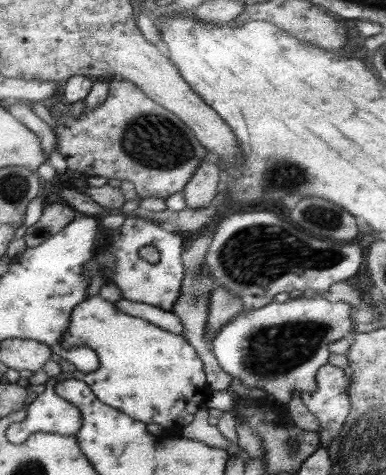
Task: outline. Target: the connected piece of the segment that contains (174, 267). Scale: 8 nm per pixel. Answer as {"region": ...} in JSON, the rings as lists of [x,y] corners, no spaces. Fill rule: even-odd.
{"region":[[[126,215],[123,225],[118,229],[108,229],[101,253],[110,252],[115,258],[114,271],[104,272],[108,281],[121,289],[124,298],[133,302],[144,302],[161,310],[171,311],[181,294],[182,280],[185,275],[182,254],[183,239],[177,232],[168,231],[152,220]],[[155,246],[160,252],[157,263],[151,264],[139,256],[139,248]]]}

